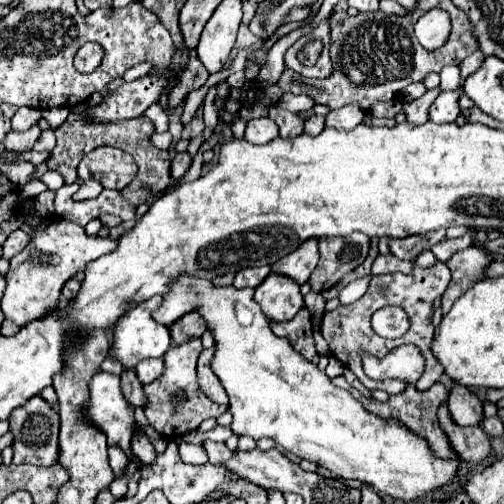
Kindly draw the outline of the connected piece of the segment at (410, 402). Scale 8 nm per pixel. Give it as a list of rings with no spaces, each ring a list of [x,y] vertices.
[[[334,377],[332,383],[336,387],[348,390],[357,400],[360,399],[364,409],[370,409],[370,413],[376,413],[378,417],[384,417],[384,419],[398,419],[402,425],[408,425],[408,429],[412,429],[412,433],[416,433],[418,437],[424,437],[424,441],[428,441],[428,447],[432,447],[432,453],[436,453],[436,457],[440,457],[440,459],[454,459],[456,457],[456,453],[448,445],[444,431],[438,427],[438,407],[448,399],[448,391],[442,383],[432,385],[428,391],[418,391],[414,385],[408,385],[406,391],[402,393],[402,397],[390,397],[386,403],[378,403],[378,401],[366,399],[362,395],[359,397],[359,391],[348,385],[344,377]]]

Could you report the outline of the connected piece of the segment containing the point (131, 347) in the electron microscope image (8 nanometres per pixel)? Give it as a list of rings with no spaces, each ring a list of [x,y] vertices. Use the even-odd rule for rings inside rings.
[[[156,295],[148,301],[142,301],[140,305],[132,307],[130,313],[126,313],[124,317],[120,317],[120,321],[116,321],[116,329],[112,331],[112,343],[110,343],[108,355],[114,361],[120,361],[126,369],[134,369],[142,359],[148,359],[148,357],[162,357],[170,349],[172,339],[170,339],[168,327],[164,327],[152,319],[152,311],[156,311],[160,307],[160,303],[162,303],[162,297]]]

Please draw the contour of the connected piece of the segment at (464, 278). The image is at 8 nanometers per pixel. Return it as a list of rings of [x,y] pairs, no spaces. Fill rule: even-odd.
[[[468,247],[464,251],[454,253],[448,259],[452,279],[448,289],[442,295],[442,313],[446,313],[452,307],[452,303],[464,291],[468,291],[468,287],[472,287],[476,281],[486,277],[486,267],[490,263],[492,263],[492,257],[488,257],[488,253],[484,253],[480,247]]]

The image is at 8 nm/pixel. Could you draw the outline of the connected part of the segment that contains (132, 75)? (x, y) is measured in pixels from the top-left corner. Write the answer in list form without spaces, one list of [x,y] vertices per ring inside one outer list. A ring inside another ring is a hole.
[[[148,61],[142,62],[130,68],[128,71],[126,71],[126,73],[123,76],[123,79],[125,82],[133,81],[134,79],[138,79],[148,74],[151,68],[152,68],[151,62],[148,62]]]

